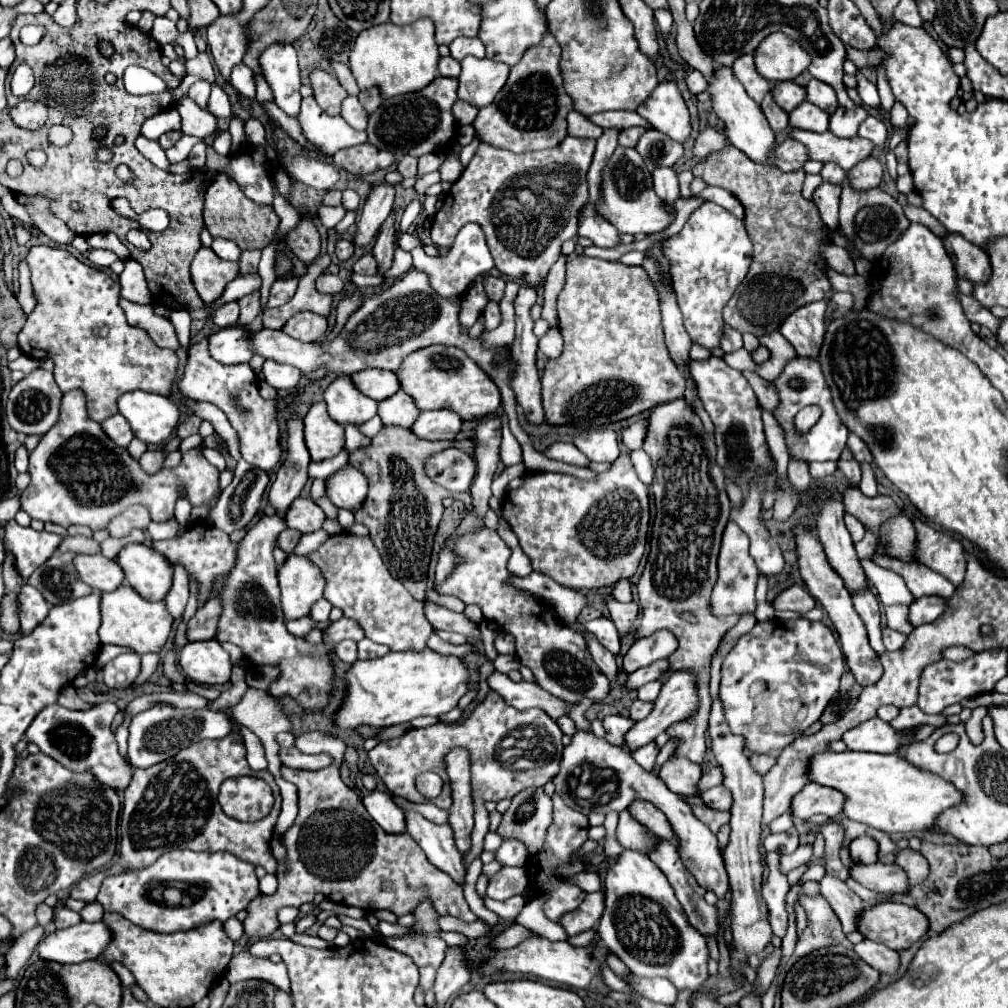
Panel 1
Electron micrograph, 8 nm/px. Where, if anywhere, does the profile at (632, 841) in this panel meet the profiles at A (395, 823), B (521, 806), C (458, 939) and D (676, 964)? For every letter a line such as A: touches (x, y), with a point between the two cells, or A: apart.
A: apart
B: apart
C: apart
D: touches (636, 850)

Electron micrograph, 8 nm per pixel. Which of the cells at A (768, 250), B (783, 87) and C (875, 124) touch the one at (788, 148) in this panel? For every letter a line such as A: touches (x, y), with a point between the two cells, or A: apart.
A: touches (787, 171)
B: apart
C: apart

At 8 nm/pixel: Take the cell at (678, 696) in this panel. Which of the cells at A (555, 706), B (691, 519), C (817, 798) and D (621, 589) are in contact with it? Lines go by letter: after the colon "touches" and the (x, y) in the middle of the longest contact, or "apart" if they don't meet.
A: apart
B: touches (697, 693)
C: apart
D: apart

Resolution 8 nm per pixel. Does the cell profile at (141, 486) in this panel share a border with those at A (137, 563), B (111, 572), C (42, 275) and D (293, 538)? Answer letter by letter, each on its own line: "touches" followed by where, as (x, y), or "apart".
A: apart
B: apart
C: touches (85, 404)
D: apart

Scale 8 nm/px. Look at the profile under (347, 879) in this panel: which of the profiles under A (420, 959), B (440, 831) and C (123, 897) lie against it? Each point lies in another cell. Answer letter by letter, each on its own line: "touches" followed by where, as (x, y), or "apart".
A: touches (432, 904)
B: touches (431, 862)
C: touches (251, 900)

